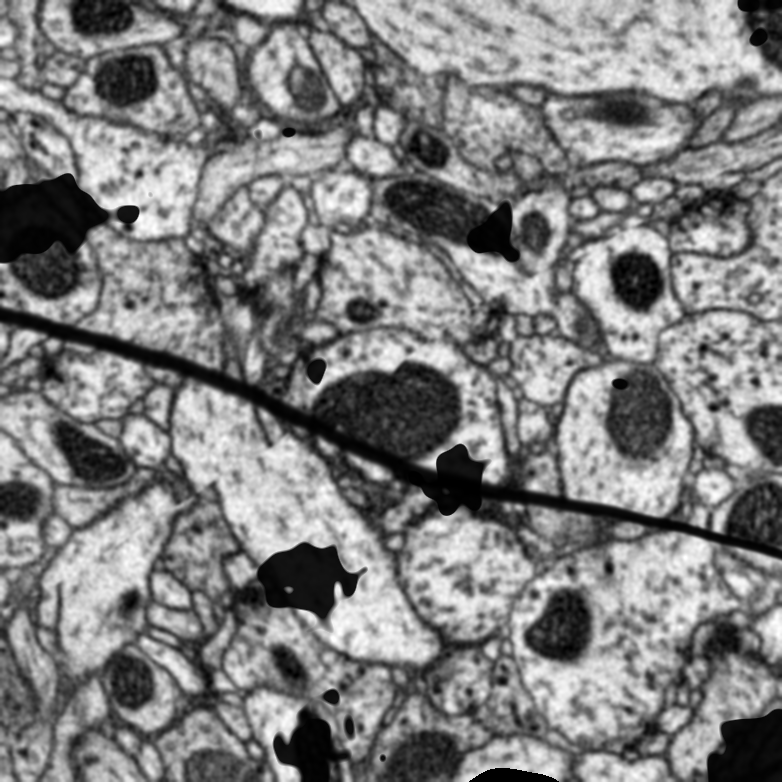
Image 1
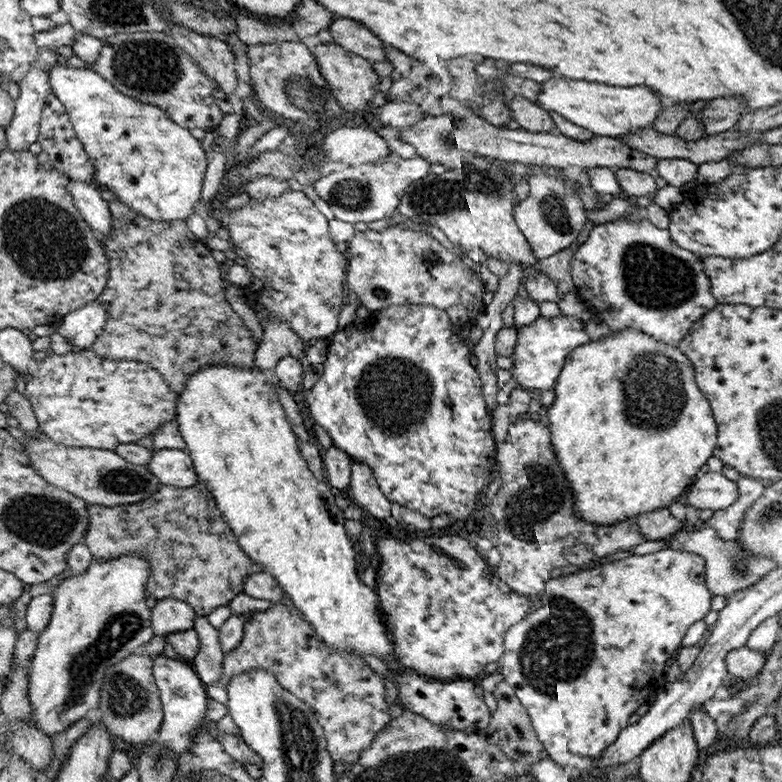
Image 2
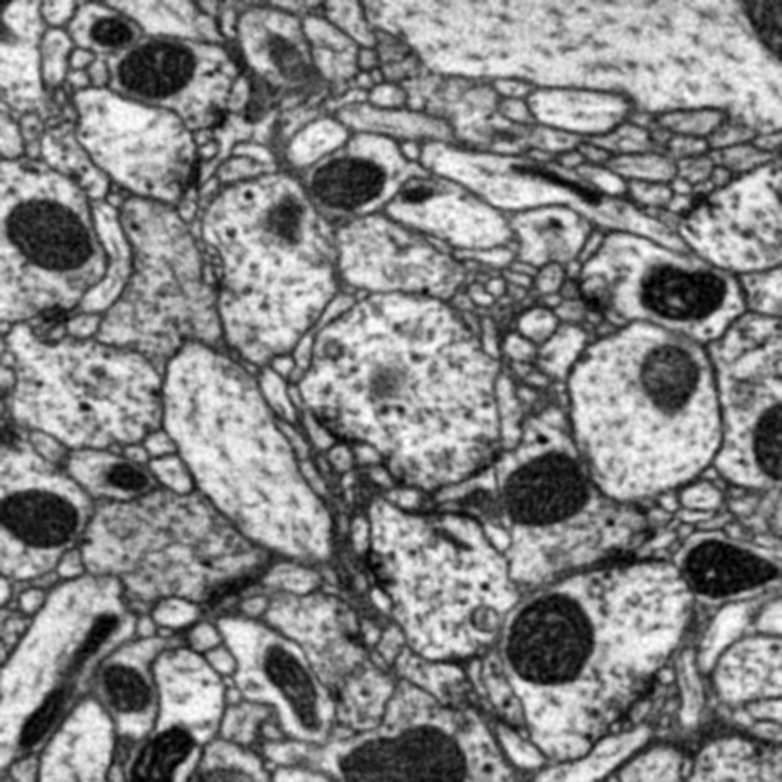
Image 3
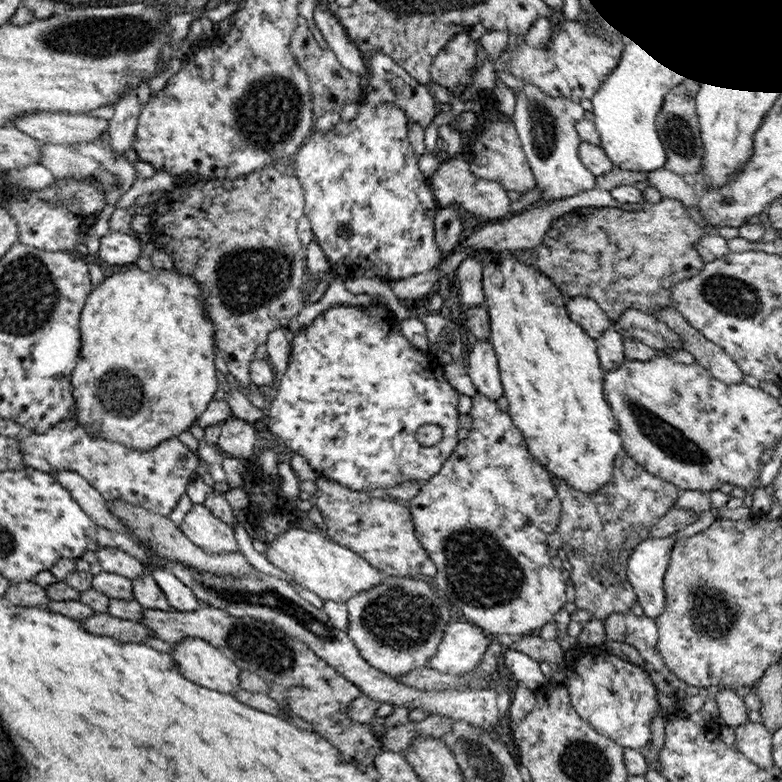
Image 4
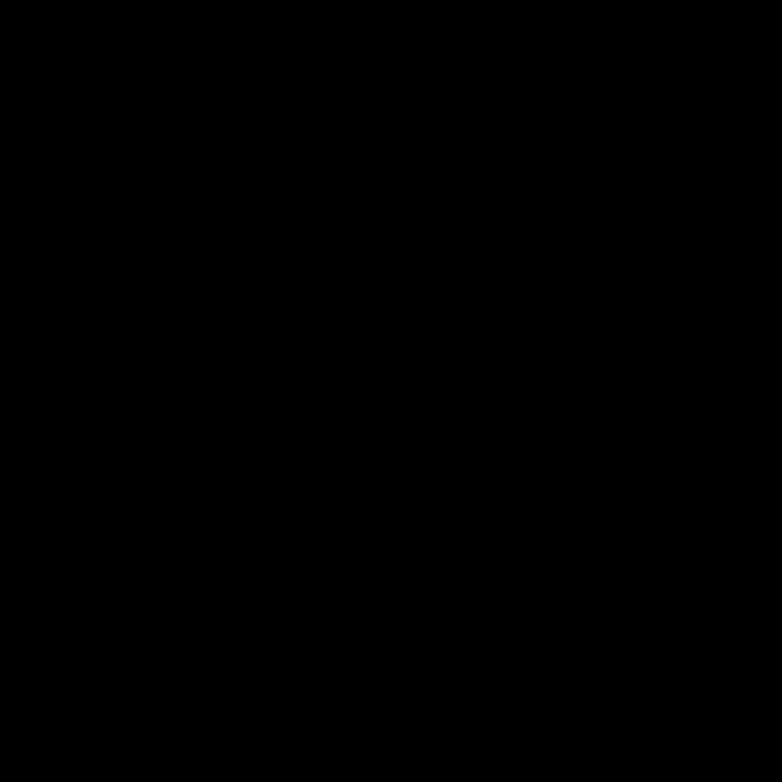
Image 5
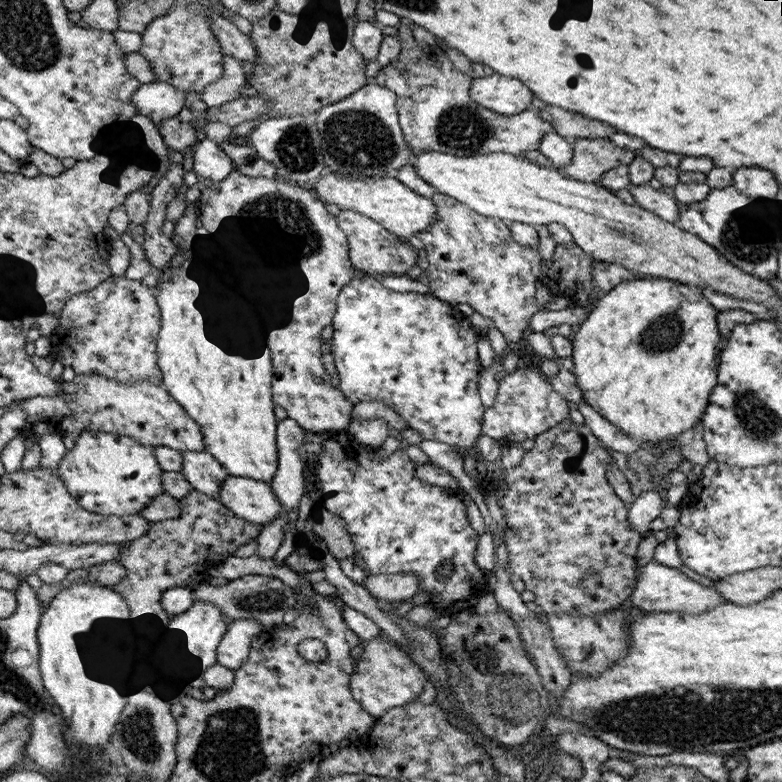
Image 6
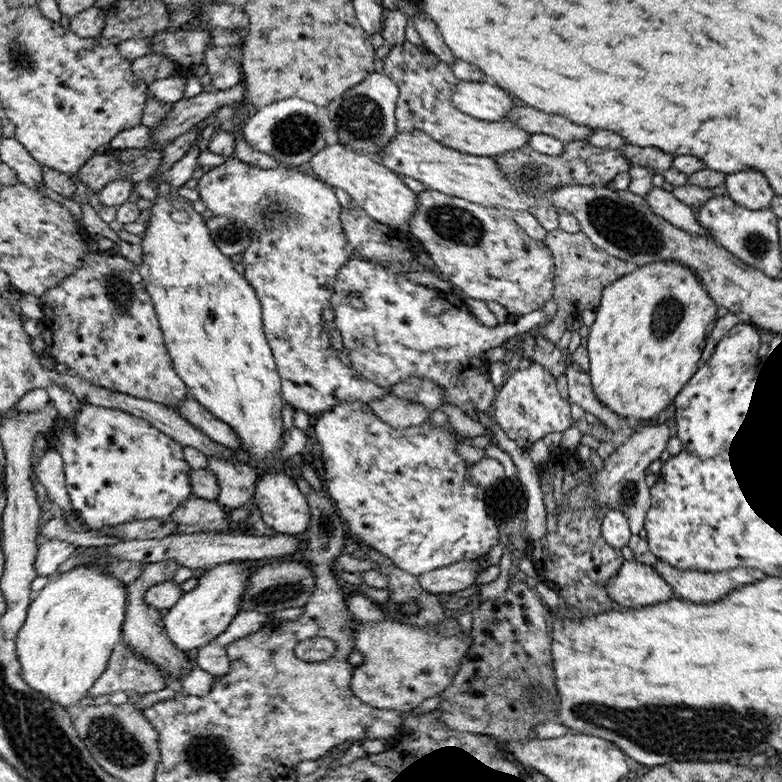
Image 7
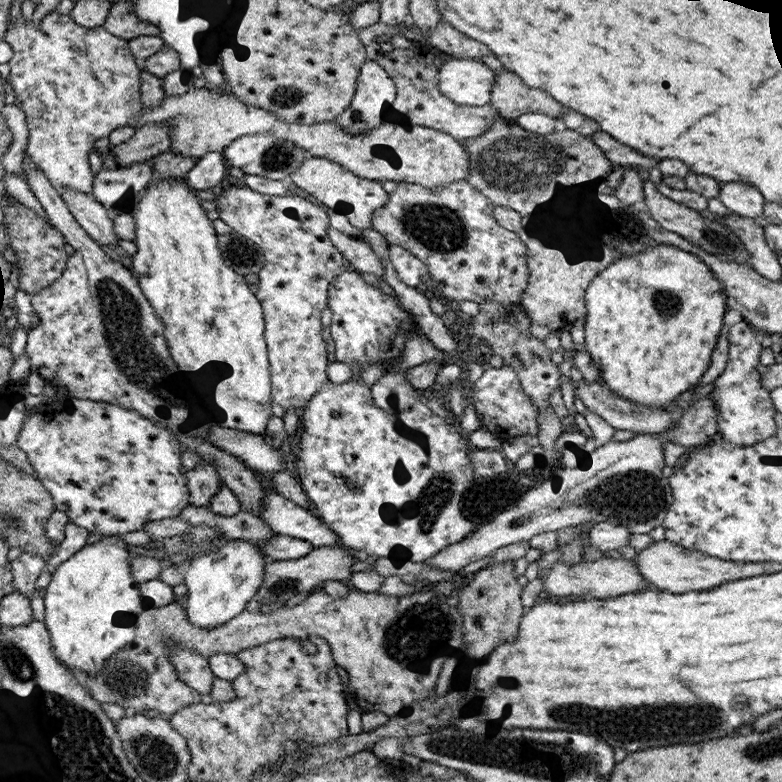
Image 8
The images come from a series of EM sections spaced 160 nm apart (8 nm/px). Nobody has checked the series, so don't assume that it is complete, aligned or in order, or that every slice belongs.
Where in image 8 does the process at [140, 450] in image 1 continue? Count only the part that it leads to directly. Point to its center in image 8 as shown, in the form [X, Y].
[281, 516]

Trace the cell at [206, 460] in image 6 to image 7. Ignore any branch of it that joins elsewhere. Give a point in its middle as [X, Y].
[237, 481]

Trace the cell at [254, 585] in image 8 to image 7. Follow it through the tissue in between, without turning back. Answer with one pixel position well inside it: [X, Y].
[206, 610]

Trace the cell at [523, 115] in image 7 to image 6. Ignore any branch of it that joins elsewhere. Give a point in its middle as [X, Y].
[570, 125]

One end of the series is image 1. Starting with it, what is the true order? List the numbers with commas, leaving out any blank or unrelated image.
1, 2, 3, 4, 6, 7, 8

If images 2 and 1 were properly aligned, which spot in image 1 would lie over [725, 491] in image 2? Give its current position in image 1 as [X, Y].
[710, 489]

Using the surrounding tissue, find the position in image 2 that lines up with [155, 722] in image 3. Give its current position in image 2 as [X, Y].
[156, 727]

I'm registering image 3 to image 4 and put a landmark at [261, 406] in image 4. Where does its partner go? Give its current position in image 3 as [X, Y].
[516, 360]

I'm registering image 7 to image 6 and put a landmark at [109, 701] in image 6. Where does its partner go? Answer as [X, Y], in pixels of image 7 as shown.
[77, 696]

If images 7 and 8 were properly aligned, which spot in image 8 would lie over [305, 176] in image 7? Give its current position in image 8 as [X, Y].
[303, 195]

